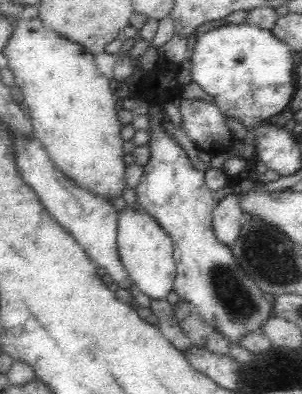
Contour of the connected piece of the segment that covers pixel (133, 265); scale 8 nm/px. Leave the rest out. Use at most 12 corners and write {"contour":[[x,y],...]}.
{"contour":[[128,205],[117,215],[129,279],[165,299],[176,273],[171,237]]}

